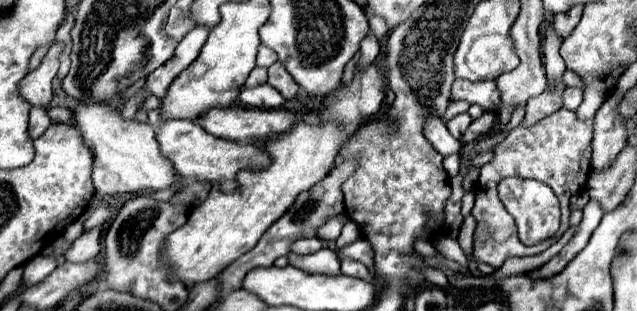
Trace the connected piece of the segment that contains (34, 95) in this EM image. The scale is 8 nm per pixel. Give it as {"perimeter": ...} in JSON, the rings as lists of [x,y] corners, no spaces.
{"perimeter":[[[54,42],[50,48],[48,48],[48,54],[44,56],[42,64],[26,74],[22,80],[20,80],[20,94],[32,104],[32,106],[46,106],[50,100],[52,100],[52,80],[58,72],[58,56],[62,52],[62,44],[60,42]]]}

